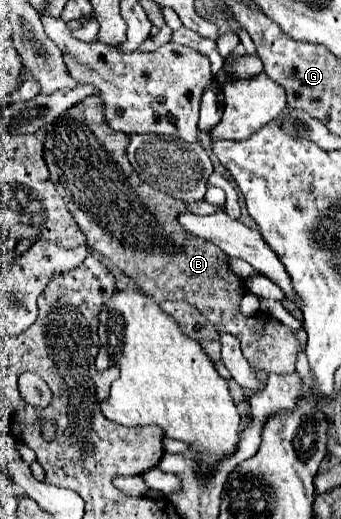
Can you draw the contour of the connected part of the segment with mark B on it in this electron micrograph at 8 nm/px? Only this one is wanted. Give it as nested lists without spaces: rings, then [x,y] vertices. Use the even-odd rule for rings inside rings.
[[[87,96],[79,104],[71,106],[63,116],[59,116],[49,128],[45,138],[45,162],[51,172],[51,180],[55,182],[57,192],[65,200],[71,216],[75,218],[77,226],[87,238],[89,248],[105,256],[113,266],[117,266],[127,278],[131,278],[139,290],[155,298],[155,302],[163,300],[185,300],[187,304],[195,306],[207,320],[215,324],[217,330],[229,332],[241,342],[241,350],[245,358],[251,362],[253,368],[261,368],[265,372],[275,374],[293,374],[297,352],[301,348],[295,334],[283,326],[283,324],[271,324],[267,318],[259,322],[255,316],[245,318],[239,312],[239,300],[243,298],[243,282],[237,278],[227,264],[227,256],[211,242],[205,242],[201,238],[189,238],[185,230],[177,224],[177,214],[181,212],[193,212],[193,214],[213,214],[217,206],[211,206],[207,202],[195,202],[191,206],[185,206],[183,202],[169,198],[165,192],[153,190],[149,184],[145,184],[133,170],[133,166],[127,162],[127,148],[129,136],[123,132],[115,132],[109,128],[103,116],[103,100],[95,96]]]

